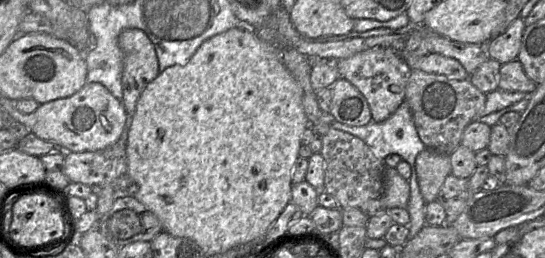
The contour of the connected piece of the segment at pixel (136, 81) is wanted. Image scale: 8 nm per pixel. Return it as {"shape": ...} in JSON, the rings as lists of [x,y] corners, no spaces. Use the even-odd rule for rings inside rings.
{"shape":[[[128,28],[118,37],[124,53],[122,71],[122,104],[127,114],[133,117],[136,102],[144,88],[159,72],[154,45],[140,29]]]}

